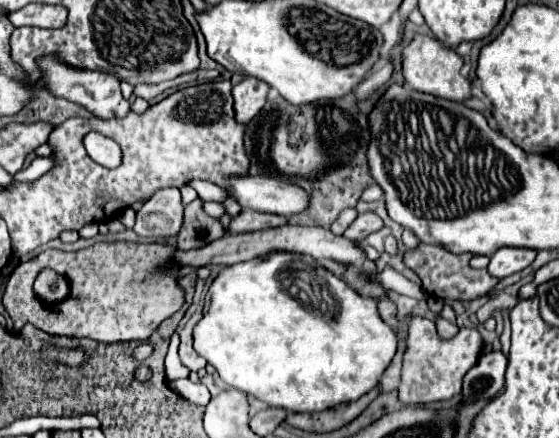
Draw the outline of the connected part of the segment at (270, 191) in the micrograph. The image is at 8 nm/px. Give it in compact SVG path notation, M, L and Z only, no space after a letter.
M232 175L228 177L228 183L228 195L236 199L242 209L290 217L308 205L308 193L284 179L264 175Z

